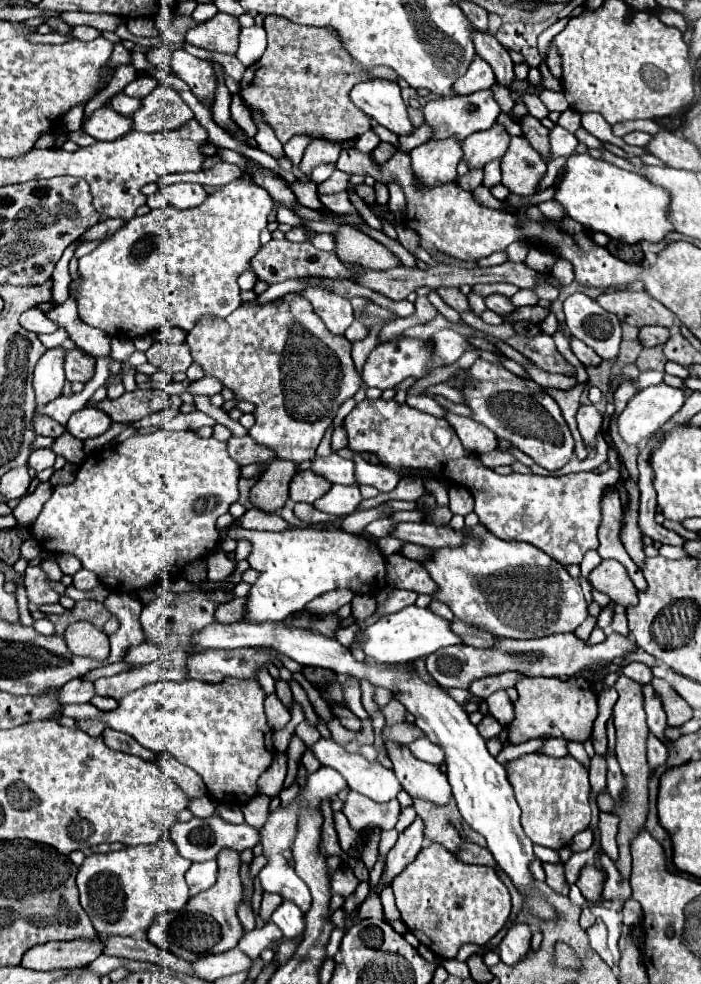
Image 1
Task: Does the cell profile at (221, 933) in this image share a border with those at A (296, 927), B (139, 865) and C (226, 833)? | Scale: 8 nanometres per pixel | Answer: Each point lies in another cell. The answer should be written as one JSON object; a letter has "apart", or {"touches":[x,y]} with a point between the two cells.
{"A":"apart","B":{"touches":[167,912]},"C":{"touches":[227,847]}}

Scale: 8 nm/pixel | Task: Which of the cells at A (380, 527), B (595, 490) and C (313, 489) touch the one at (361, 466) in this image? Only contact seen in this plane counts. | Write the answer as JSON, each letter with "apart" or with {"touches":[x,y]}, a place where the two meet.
{"A":"apart","B":{"touches":[388,467]},"C":"apart"}

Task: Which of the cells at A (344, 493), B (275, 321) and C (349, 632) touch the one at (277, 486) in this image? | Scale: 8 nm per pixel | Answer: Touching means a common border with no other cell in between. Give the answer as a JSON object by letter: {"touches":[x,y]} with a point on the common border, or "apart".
{"A":"apart","B":{"touches":[286,460]},"C":"apart"}

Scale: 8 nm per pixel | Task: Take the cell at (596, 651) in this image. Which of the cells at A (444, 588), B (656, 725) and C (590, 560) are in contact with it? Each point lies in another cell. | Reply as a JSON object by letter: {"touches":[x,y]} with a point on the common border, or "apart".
{"A":{"touches":[533,638]},"B":"apart","C":"apart"}

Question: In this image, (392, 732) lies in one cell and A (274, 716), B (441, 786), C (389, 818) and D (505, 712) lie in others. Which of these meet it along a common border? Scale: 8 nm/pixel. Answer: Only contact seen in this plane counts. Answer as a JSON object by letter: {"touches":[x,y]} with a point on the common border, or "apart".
{"A":"apart","B":{"touches":[395,742]},"C":"apart","D":"apart"}

